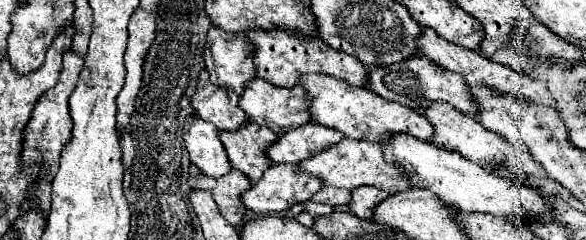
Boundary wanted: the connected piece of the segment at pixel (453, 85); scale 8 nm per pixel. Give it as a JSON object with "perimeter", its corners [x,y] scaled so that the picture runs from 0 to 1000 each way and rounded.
{"perimeter":[[[705,229],[684,263],[657,271],[657,279],[633,279],[626,288],[626,371],[650,396],[660,421],[684,429],[691,446],[701,446],[708,463],[725,463],[725,446],[735,421],[759,421],[783,454],[794,479],[811,479],[811,429],[804,413],[800,363],[794,354],[794,329],[780,304],[770,304],[735,254],[729,254],[722,229]]]}

